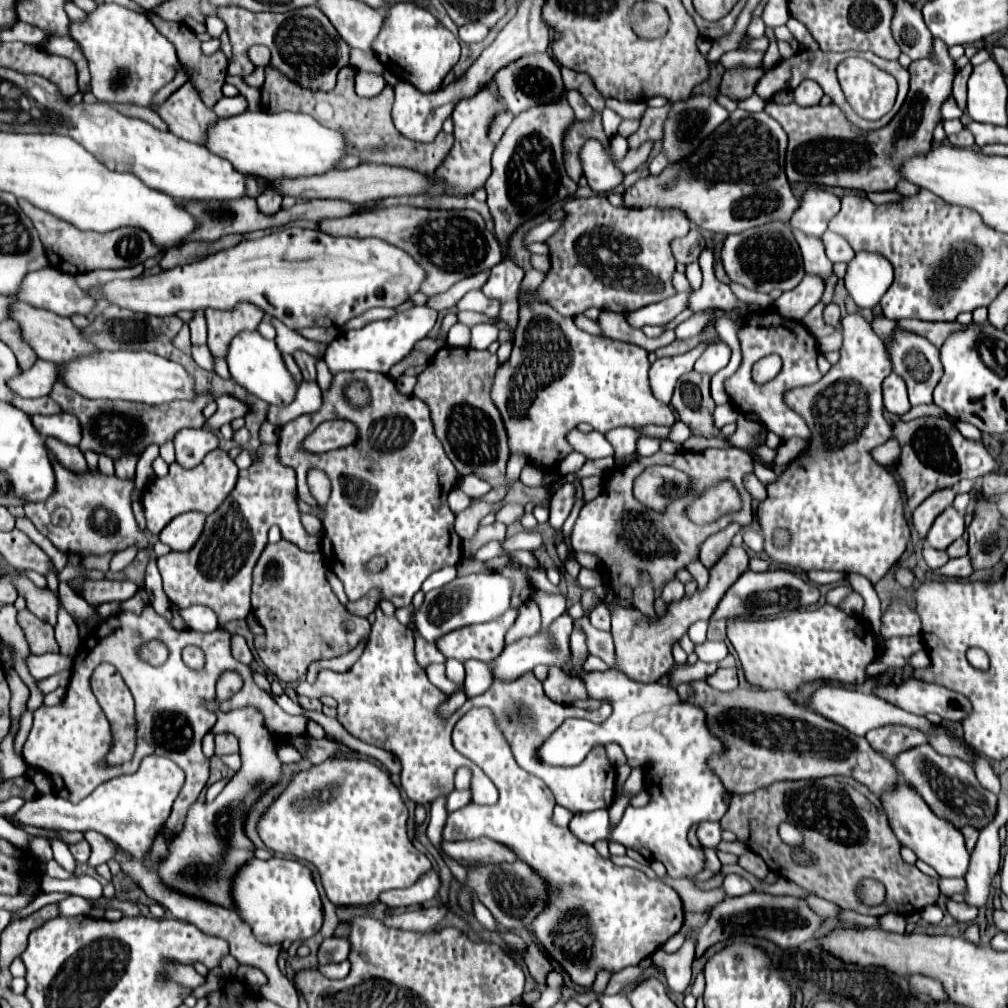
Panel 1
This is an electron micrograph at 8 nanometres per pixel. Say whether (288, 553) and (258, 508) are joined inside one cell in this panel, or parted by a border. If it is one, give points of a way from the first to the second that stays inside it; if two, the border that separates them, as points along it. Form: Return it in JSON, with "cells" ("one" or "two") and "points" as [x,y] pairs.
{"cells":"two","points":[[282,539],[296,544],[304,552],[314,553],[320,551]]}

